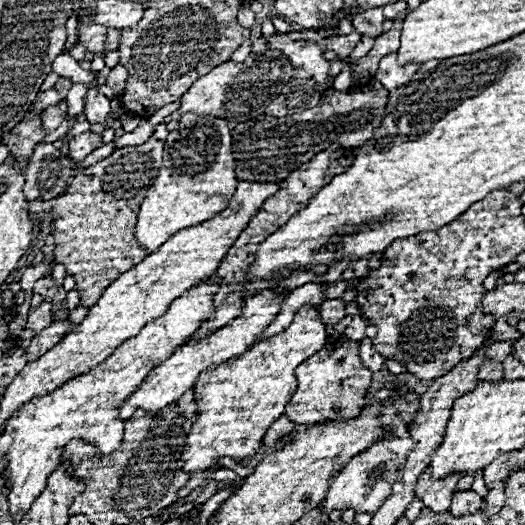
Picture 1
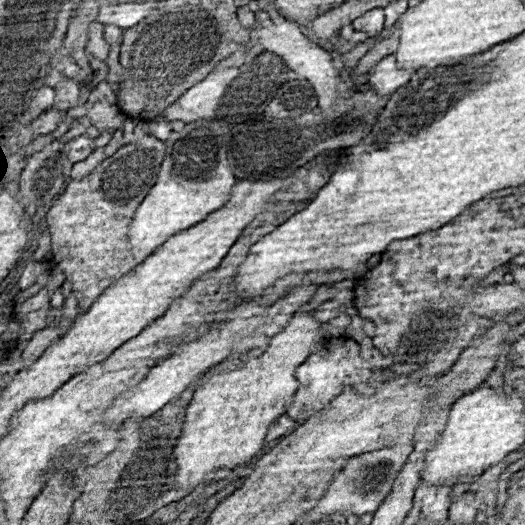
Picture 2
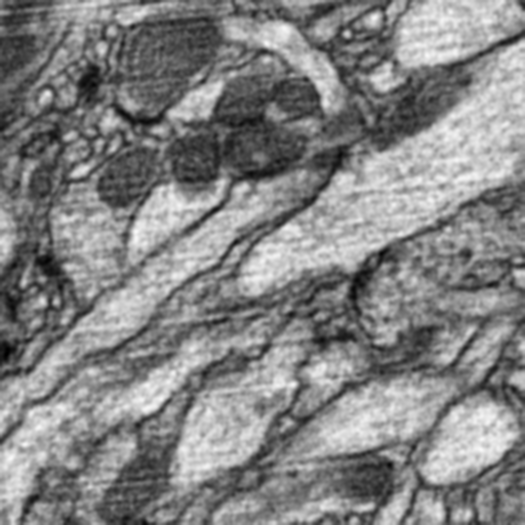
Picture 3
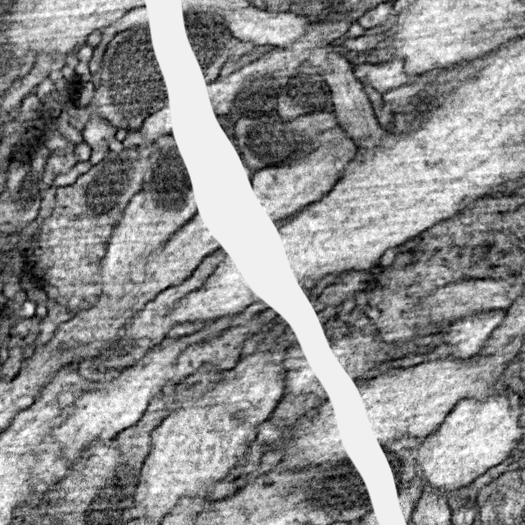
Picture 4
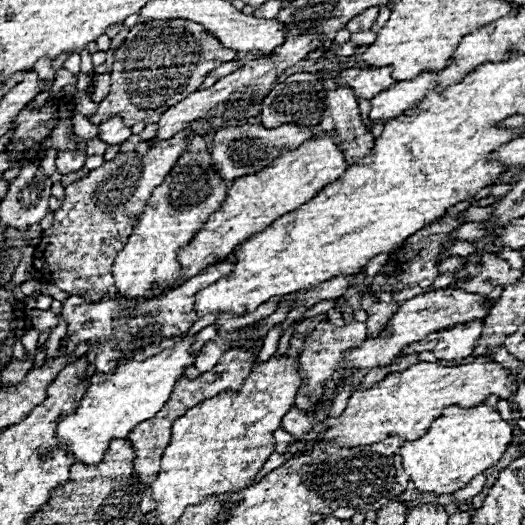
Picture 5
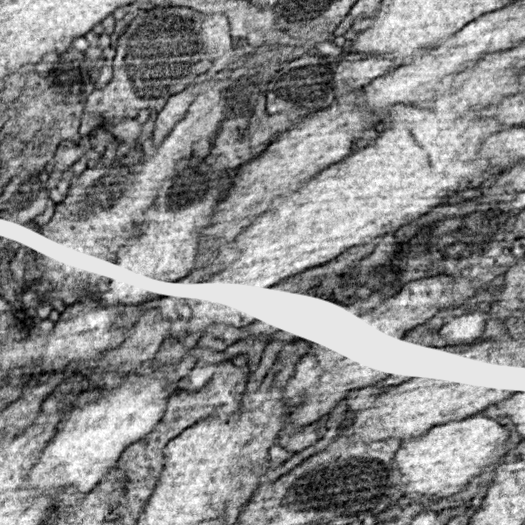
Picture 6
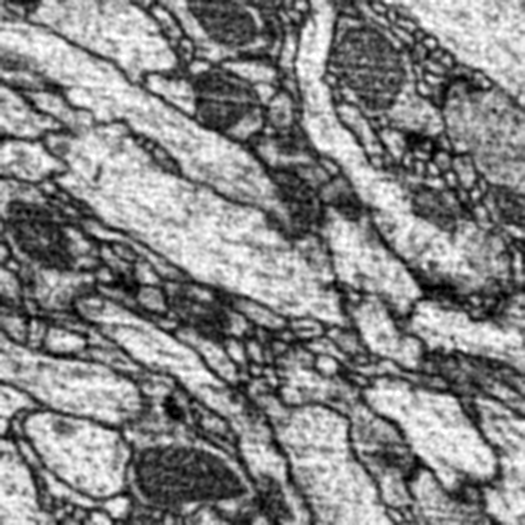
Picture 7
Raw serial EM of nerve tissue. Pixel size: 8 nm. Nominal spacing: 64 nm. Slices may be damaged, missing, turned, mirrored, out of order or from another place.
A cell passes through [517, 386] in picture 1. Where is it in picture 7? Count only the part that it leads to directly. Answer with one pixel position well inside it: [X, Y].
[86, 457]

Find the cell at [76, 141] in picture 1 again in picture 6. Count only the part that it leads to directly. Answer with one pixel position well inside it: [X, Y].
[67, 154]

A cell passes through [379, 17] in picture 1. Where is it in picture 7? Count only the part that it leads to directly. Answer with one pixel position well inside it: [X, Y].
[169, 26]

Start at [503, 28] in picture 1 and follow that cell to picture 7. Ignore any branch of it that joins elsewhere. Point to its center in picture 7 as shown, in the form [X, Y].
[107, 25]

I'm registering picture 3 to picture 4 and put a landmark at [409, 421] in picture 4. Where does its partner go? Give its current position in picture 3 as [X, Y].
[399, 425]

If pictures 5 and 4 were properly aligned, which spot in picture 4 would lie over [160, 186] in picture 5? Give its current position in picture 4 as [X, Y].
[139, 195]

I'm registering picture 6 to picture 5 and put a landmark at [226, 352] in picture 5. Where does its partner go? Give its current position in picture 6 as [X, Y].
[222, 365]

